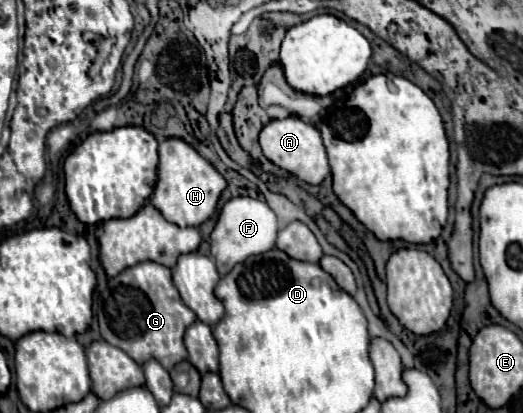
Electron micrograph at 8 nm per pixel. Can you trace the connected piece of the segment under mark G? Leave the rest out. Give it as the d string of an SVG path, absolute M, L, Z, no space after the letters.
M137 263L135 267L127 267L127 271L121 271L107 281L107 293L99 295L97 299L101 337L107 343L115 343L115 347L123 347L123 351L127 351L127 355L131 355L131 359L135 359L139 365L143 365L147 359L157 359L165 369L171 369L179 361L185 361L187 349L183 345L183 333L195 319L195 313L183 305L179 291L171 281L171 269L159 263Z

